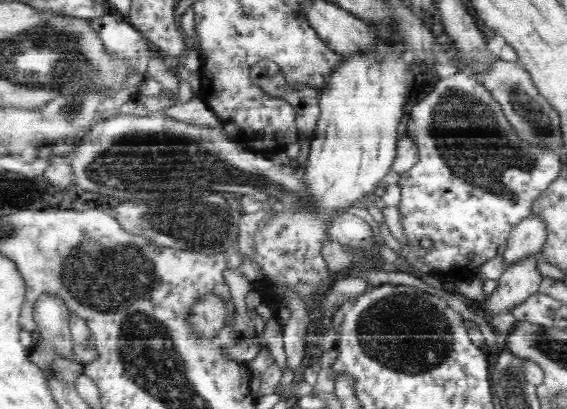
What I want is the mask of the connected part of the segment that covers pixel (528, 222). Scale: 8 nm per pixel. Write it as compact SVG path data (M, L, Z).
M531 213L513 227L507 239L507 247L503 253L506 268L519 259L541 251L546 240L545 221L541 221L541 217L535 217Z

